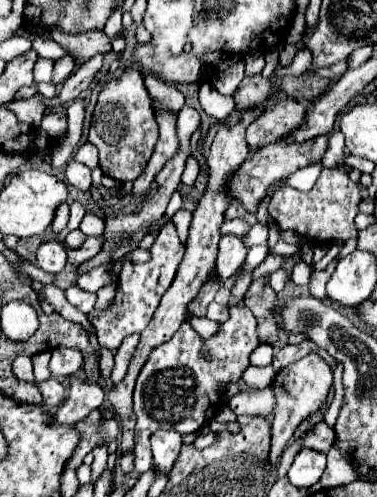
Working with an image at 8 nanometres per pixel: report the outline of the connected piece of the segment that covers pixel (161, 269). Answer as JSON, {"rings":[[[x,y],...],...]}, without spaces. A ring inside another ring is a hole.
{"rings":[[[170,220],[162,230],[160,236],[156,238],[156,242],[150,248],[152,258],[146,264],[132,264],[132,262],[124,262],[122,266],[122,274],[118,280],[118,290],[116,290],[116,298],[102,310],[92,310],[88,314],[90,322],[94,324],[96,332],[98,332],[98,342],[104,344],[106,348],[116,350],[122,340],[134,332],[142,332],[148,322],[152,320],[154,310],[160,304],[162,294],[170,288],[176,268],[184,256],[184,244],[180,242],[178,234],[176,234],[176,226]]]}

